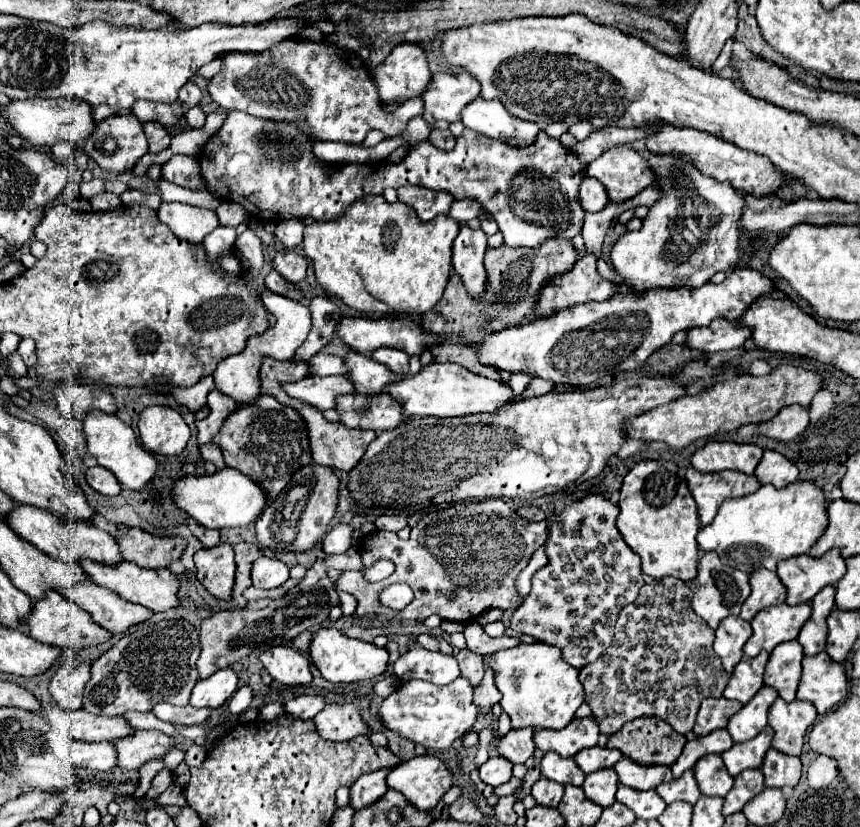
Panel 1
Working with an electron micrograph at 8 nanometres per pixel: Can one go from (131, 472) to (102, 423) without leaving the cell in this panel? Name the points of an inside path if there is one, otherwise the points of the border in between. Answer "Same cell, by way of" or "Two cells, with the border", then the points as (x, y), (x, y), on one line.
Same cell, by way of (123, 446)

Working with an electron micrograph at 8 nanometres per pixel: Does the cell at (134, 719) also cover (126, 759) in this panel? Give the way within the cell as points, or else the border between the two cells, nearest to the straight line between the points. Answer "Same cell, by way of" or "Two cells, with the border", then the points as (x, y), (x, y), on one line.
Two cells, with the border (132, 730), (159, 730), (165, 732), (166, 734), (169, 734), (172, 737), (175, 737)

